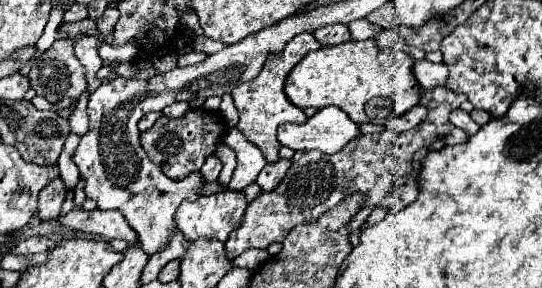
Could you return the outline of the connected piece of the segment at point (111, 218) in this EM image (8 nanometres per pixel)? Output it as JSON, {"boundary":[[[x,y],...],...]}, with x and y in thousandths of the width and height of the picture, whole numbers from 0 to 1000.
{"boundary":[[[135,722],[124,750],[109,757],[109,771],[124,792],[135,792],[157,813],[179,813],[194,833],[223,826],[238,847],[253,840],[253,806],[234,778],[223,736],[190,736],[190,729],[157,736],[153,722]]]}

